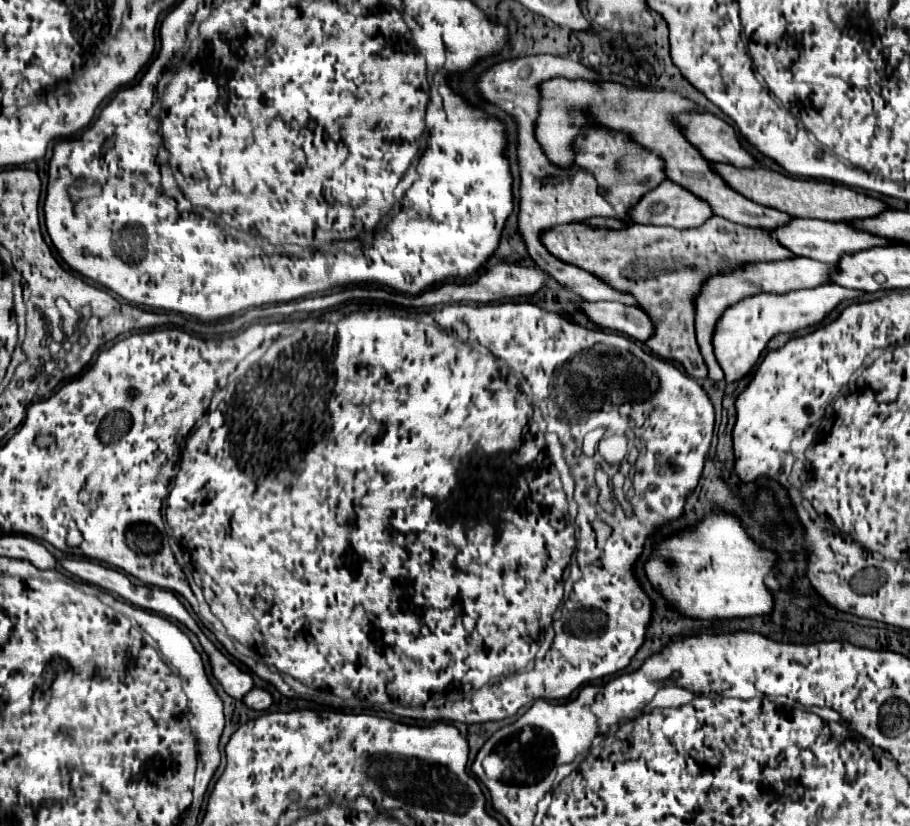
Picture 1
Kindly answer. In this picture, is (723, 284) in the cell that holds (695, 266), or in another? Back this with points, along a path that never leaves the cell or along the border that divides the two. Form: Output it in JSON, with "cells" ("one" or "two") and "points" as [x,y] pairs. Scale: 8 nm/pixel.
{"cells":"two","points":[[696,314],[697,296],[700,296],[701,288],[708,279],[716,275],[733,272],[734,269],[745,267],[745,264],[757,263]]}

